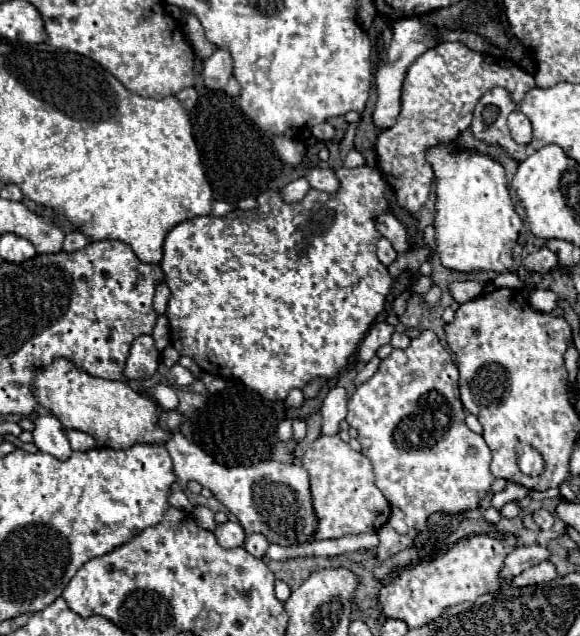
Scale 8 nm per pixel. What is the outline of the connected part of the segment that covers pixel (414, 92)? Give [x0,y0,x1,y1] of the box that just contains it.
[375,44,535,214]

